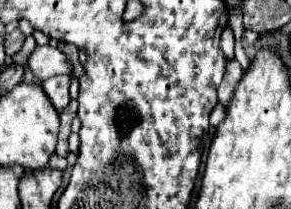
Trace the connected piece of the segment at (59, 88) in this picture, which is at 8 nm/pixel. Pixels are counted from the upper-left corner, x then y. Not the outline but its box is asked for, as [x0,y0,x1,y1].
[42,72,72,112]

